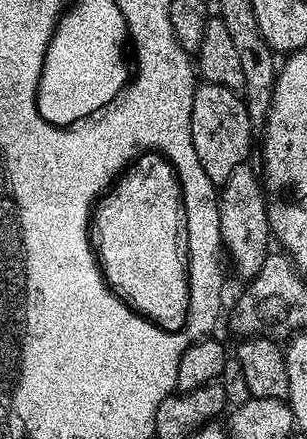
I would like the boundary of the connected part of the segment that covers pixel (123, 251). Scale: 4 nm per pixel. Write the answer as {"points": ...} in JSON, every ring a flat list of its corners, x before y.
{"points":[[146,151,129,165,124,174,104,192,96,201,96,206,90,220,90,242,95,250,100,269,104,273,104,282,136,312,151,321,163,331,183,331,188,320,188,292,190,280,188,278,188,261,186,248,188,245,188,230,186,229,186,213,184,212,184,194,180,191,180,181,176,178,176,171,172,168,170,160,164,158,159,151]]}

